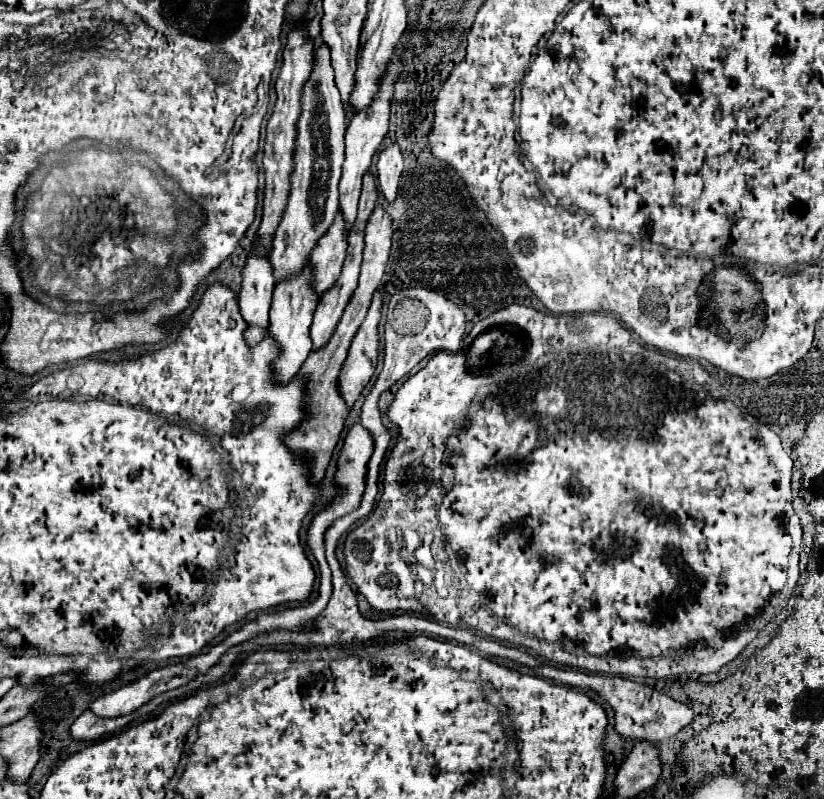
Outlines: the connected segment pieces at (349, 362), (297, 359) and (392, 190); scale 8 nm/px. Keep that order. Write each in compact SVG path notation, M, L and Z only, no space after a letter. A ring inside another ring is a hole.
M377 290L373 294L367 316L353 338L349 356L345 360L345 368L341 368L341 396L345 396L349 408L359 398L359 394L371 380L377 366L377 358L379 358L377 326L381 320L381 306L383 300L381 300L381 292Z
M311 262L305 264L305 268L291 278L285 278L275 284L273 290L273 302L271 302L271 312L269 312L269 322L271 322L271 332L277 336L277 342L281 344L281 360L277 360L277 372L281 372L281 380L289 380L289 376L297 374L301 364L305 362L305 356L313 350L313 342L309 336L309 326L313 322L313 312L317 308L317 292L313 292L313 266Z
M397 144L387 146L381 150L377 160L377 172L379 172L379 190L385 196L387 202L395 202L399 192L399 180L403 172L403 156L399 152Z

